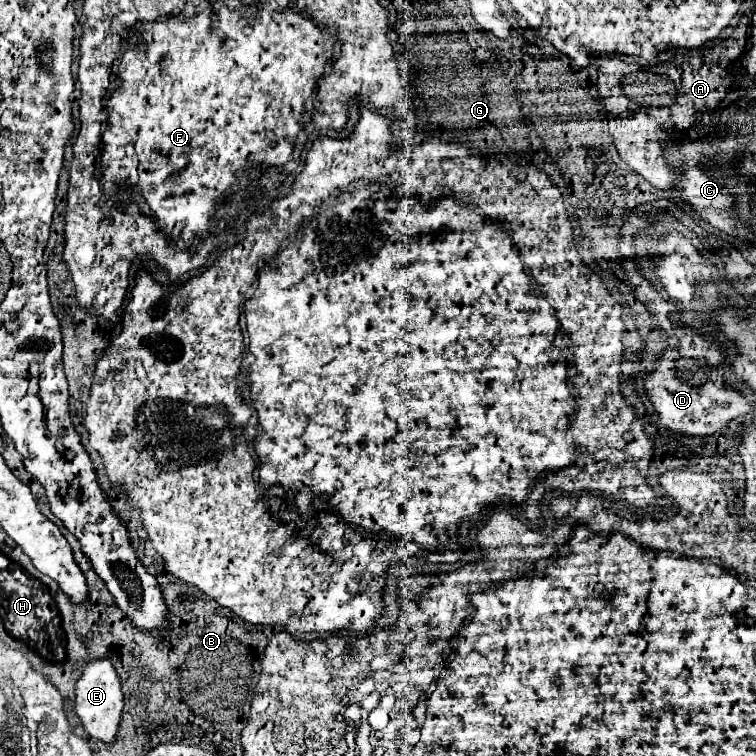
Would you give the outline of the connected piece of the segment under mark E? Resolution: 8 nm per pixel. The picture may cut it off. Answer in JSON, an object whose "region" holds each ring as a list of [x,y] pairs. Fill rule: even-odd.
{"region":[[[110,659],[90,661],[76,683],[76,713],[86,729],[86,733],[98,741],[112,745],[116,741],[116,731],[122,719],[124,709],[124,693],[120,687],[120,677],[112,667]]]}

